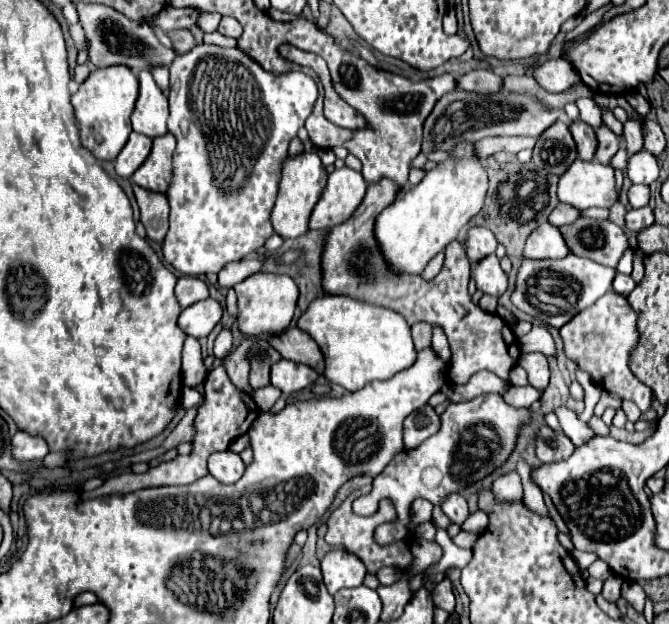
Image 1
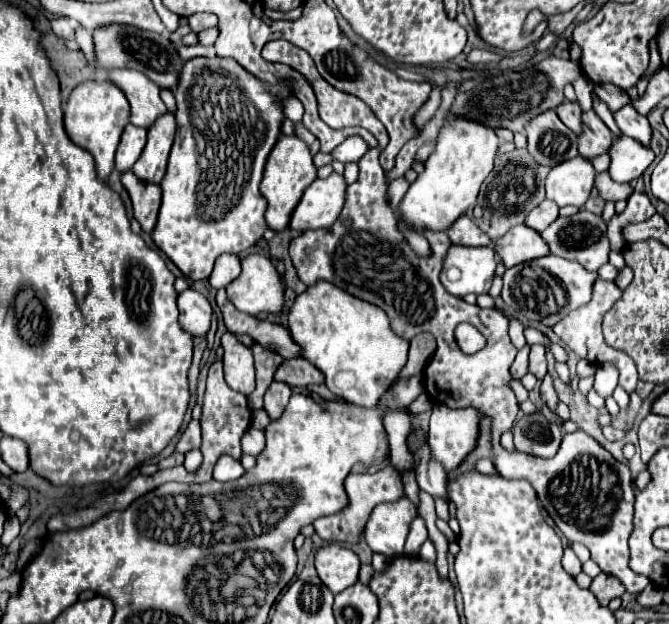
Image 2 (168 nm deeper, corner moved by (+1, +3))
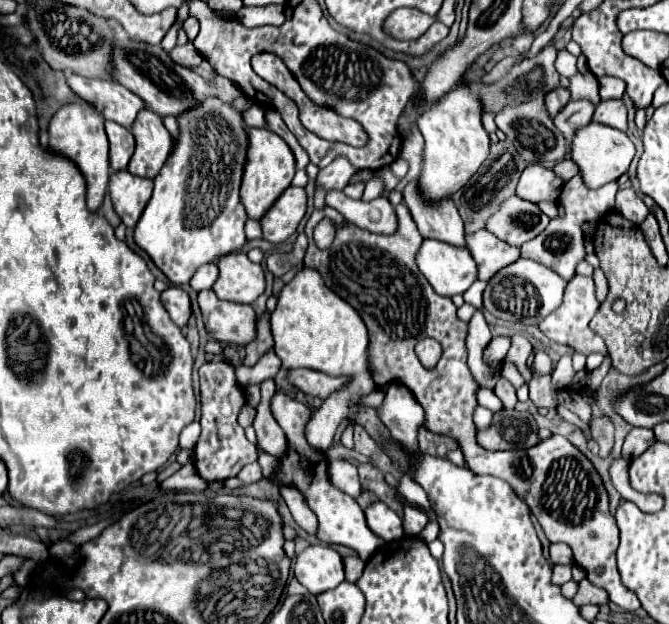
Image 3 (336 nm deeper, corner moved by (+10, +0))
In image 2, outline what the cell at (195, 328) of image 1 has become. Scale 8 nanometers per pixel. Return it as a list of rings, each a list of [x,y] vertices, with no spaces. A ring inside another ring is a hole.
[[[185,289],[177,297],[179,305],[179,323],[191,335],[205,335],[211,323],[211,305],[209,301],[195,289]]]

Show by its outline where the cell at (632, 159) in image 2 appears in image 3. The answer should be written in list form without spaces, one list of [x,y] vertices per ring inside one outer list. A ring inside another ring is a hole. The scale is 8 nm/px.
[[[590,122],[588,126],[580,128],[572,140],[572,160],[580,166],[580,174],[584,176],[584,184],[588,188],[600,188],[608,182],[618,180],[622,174],[628,172],[634,154],[636,148],[624,132],[596,122]]]

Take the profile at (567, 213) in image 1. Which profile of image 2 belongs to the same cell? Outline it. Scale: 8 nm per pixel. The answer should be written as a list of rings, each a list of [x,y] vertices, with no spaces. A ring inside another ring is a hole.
[[[543,201],[541,205],[537,205],[527,217],[525,217],[525,225],[531,227],[533,231],[541,233],[543,229],[547,229],[559,215],[559,207],[553,201]]]

